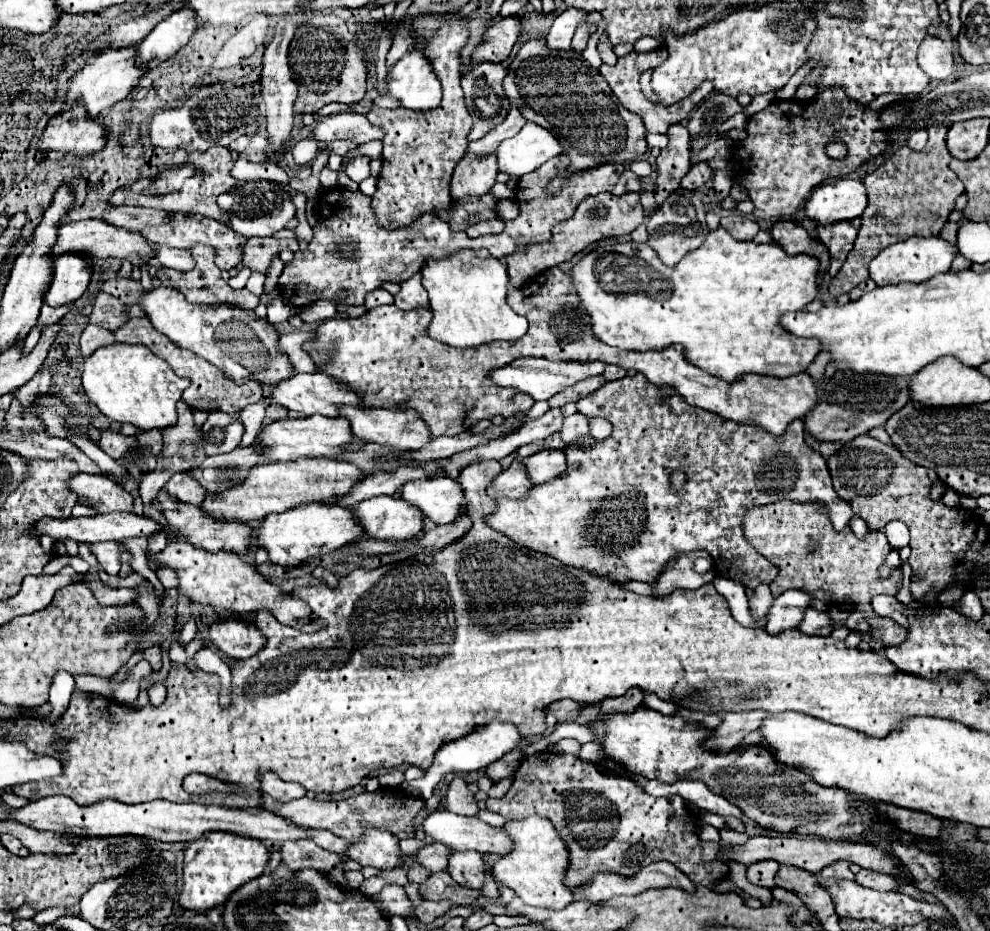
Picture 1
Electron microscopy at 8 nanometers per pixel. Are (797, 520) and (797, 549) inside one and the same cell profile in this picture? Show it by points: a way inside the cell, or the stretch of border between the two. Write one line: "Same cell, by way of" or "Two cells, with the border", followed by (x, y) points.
Same cell, by way of (797, 535)

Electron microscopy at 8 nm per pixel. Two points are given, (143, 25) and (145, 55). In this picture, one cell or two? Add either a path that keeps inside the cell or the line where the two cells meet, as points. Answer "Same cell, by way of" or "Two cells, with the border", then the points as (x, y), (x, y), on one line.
Two cells, with the border (137, 46), (155, 26), (159, 25), (159, 22), (165, 21), (167, 16), (170, 16), (175, 10), (182, 8), (183, 4)

